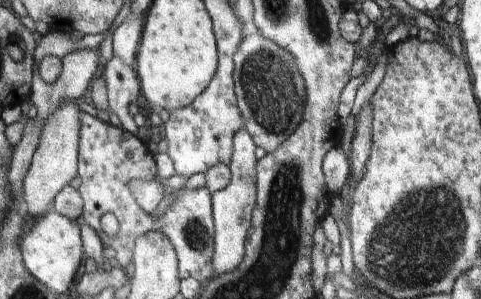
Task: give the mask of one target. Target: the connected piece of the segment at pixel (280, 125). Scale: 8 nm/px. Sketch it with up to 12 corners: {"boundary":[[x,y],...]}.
{"boundary":[[260,31],[233,56],[244,129],[273,153],[303,121],[307,90]]}

